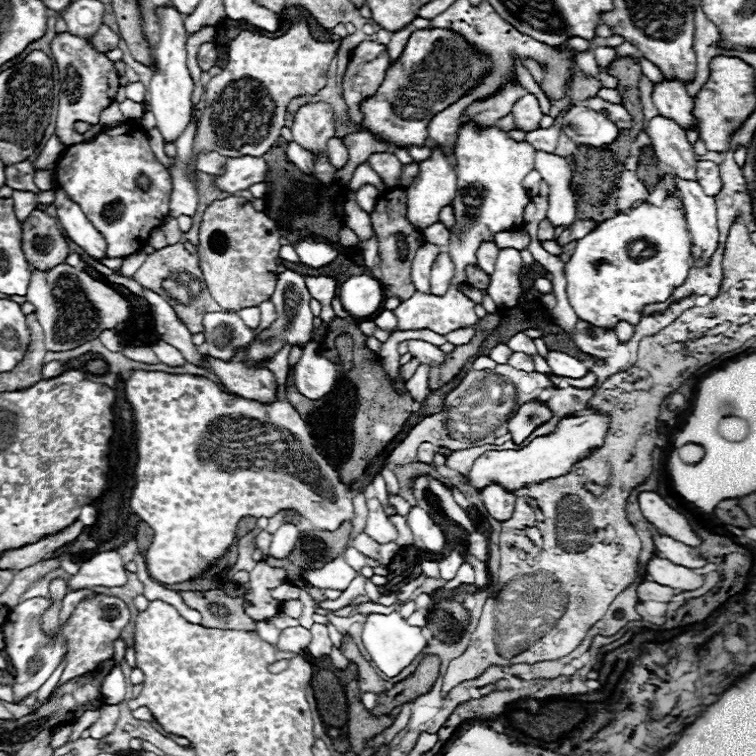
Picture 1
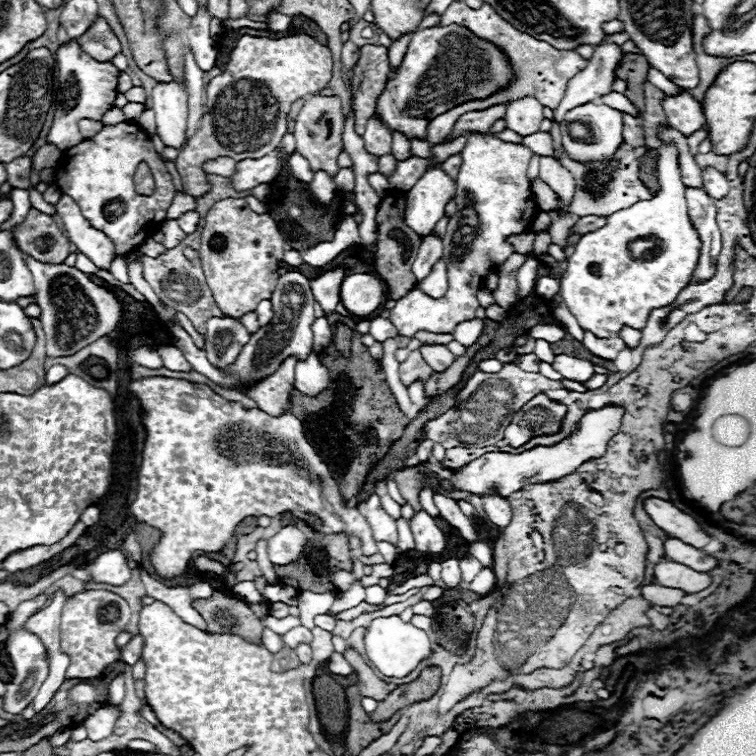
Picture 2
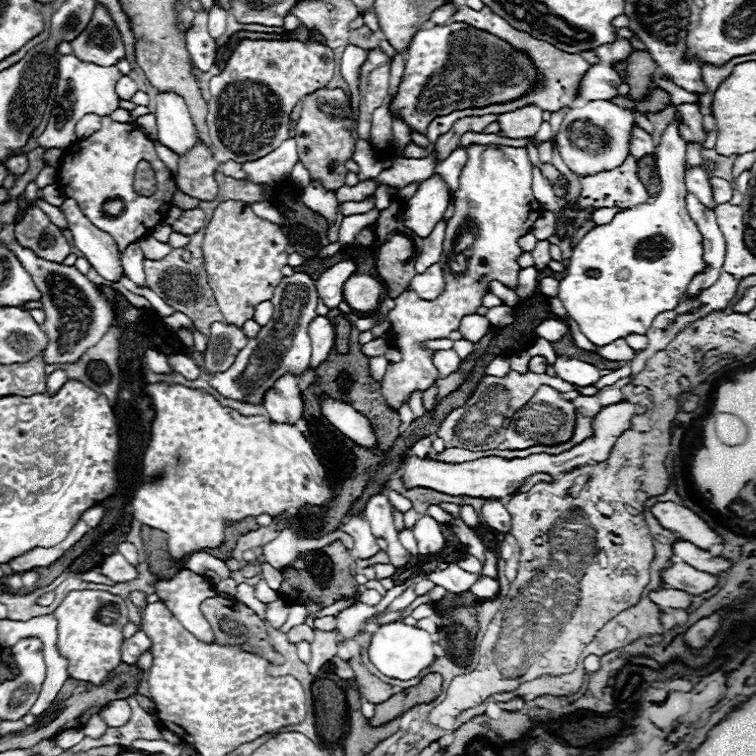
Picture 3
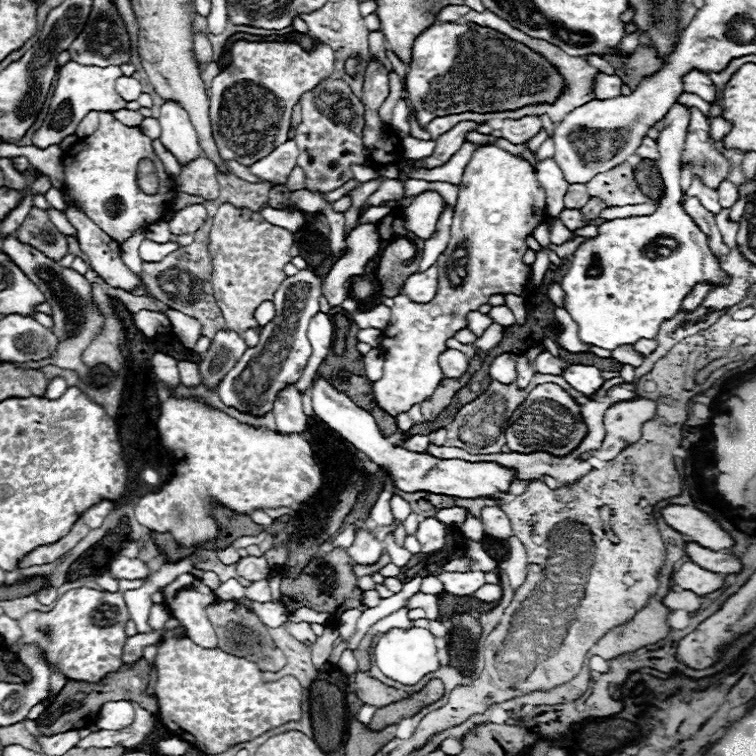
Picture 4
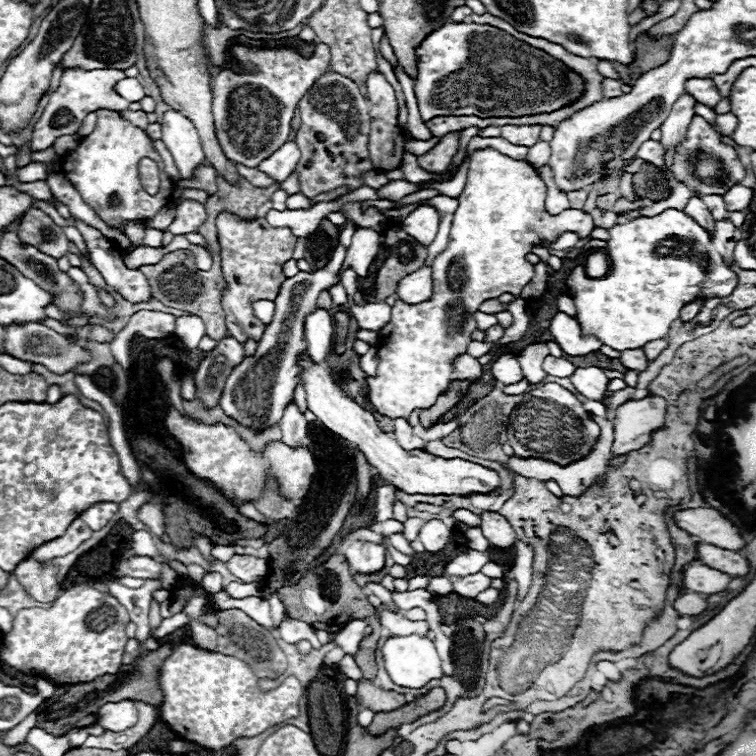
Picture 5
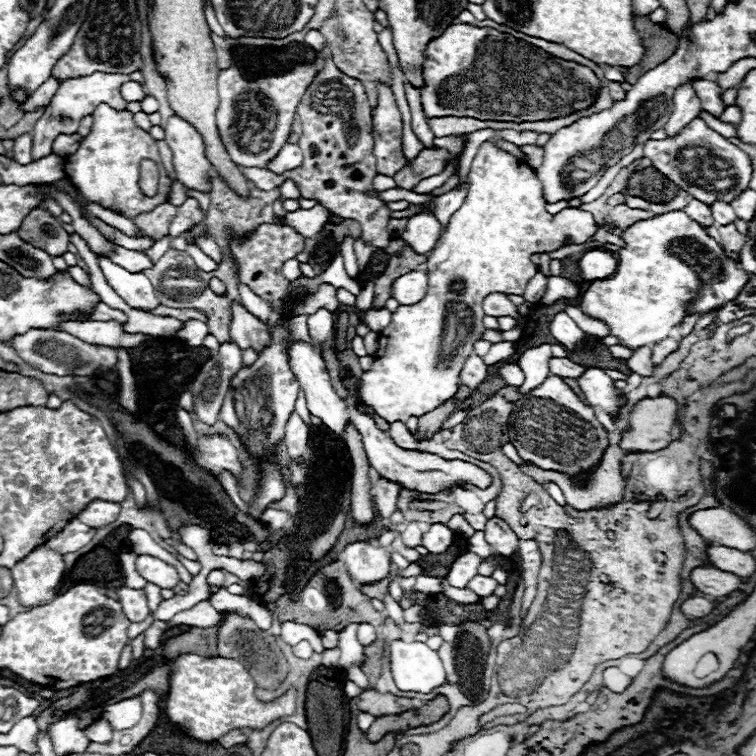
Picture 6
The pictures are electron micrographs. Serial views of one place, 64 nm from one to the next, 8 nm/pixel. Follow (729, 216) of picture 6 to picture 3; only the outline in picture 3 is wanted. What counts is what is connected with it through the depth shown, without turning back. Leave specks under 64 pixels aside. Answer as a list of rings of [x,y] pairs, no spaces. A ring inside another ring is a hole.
[[[692,168],[686,172],[686,188],[690,194],[694,194],[704,206],[716,208],[714,204],[714,192],[712,186],[708,184],[708,174],[700,168]]]

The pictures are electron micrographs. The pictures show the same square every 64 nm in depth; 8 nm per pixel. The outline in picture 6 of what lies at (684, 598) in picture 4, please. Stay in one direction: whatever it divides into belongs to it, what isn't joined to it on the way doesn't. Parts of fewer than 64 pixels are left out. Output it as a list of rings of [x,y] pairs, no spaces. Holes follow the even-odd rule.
[[[692,596],[682,604],[682,612],[690,618],[704,618],[714,610],[714,602],[702,598],[702,596]]]

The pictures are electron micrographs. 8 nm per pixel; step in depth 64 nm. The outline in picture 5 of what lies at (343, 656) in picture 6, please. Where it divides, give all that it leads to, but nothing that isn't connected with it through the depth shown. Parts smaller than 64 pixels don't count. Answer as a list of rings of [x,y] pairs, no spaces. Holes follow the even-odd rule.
[[[354,620],[350,624],[346,624],[334,638],[334,642],[344,650],[344,654],[356,656],[358,648],[360,648],[360,640],[362,640],[362,632],[366,628],[364,620]]]

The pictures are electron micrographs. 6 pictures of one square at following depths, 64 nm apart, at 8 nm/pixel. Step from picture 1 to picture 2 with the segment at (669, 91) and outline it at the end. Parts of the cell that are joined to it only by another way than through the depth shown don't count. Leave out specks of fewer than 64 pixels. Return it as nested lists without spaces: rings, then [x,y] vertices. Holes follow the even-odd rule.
[[[686,92],[680,94],[680,96],[674,96],[674,98],[666,96],[664,102],[662,102],[662,106],[666,110],[668,120],[692,120],[692,124],[696,124],[696,128],[688,130],[688,136],[694,134],[696,130],[700,130],[702,128],[700,122],[706,120],[704,114],[702,114],[702,110],[700,110],[700,104],[692,96],[688,96]]]

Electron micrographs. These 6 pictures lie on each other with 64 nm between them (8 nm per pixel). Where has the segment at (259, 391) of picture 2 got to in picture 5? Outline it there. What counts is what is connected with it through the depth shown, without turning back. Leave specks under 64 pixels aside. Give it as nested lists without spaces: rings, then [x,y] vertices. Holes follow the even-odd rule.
[[[294,402],[286,408],[282,422],[280,422],[280,430],[282,430],[284,444],[288,444],[288,446],[304,444],[304,440],[308,436],[308,422]]]

